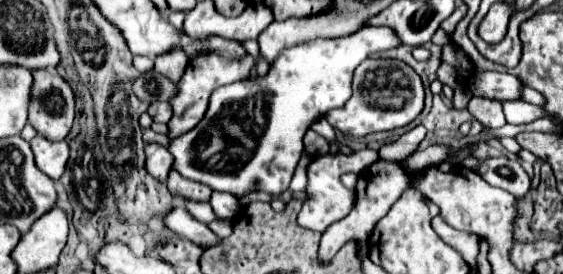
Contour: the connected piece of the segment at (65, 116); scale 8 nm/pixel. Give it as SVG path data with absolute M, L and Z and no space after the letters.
M32 70L34 82L30 88L30 106L28 106L28 122L32 128L48 138L48 140L64 140L72 128L74 120L74 98L68 82L60 78L60 74L48 72L48 70Z

